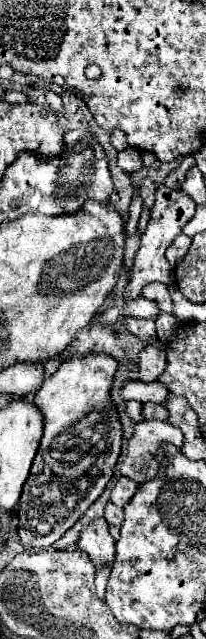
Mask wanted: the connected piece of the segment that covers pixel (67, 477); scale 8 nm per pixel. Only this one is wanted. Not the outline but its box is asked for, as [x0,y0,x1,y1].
[16,355,122,549]

